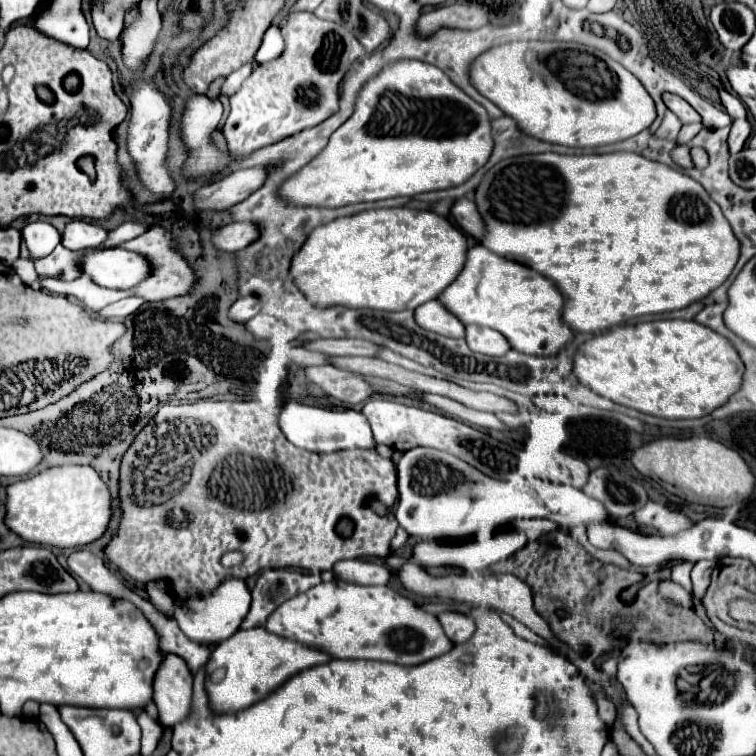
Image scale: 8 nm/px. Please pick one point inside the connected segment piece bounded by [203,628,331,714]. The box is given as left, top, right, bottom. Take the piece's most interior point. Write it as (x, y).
(241, 671)

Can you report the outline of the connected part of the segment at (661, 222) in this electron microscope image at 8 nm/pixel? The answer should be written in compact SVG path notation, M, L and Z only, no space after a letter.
M545 152L507 158L485 172L475 190L475 204L485 222L481 244L553 280L565 298L561 316L573 332L595 334L637 316L681 310L721 286L739 258L739 242L705 188L633 152L583 156Z

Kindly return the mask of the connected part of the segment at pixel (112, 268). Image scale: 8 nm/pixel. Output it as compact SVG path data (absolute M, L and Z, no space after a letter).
M95 248L95 250L87 250L77 258L77 266L81 270L81 274L87 274L95 284L105 286L105 288L131 288L137 282L141 282L143 278L149 276L149 264L143 256L135 254L135 252L127 252L121 248Z

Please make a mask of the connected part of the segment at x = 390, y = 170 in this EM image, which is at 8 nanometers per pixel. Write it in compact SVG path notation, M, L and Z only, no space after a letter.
M397 60L365 82L351 118L333 132L317 158L279 186L279 198L291 206L341 208L357 202L445 190L469 180L487 162L491 148L491 124L481 104L461 92L437 66L421 60Z

